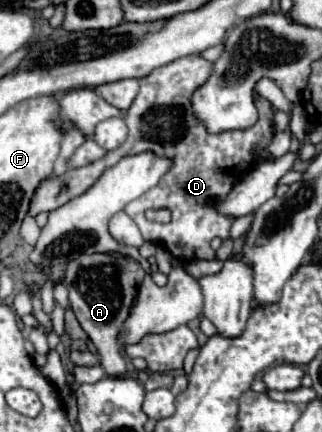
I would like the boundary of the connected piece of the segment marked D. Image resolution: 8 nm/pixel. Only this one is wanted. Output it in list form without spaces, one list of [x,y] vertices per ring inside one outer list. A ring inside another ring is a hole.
[[[182,57],[180,61],[172,61],[172,65],[164,65],[160,69],[154,69],[148,77],[140,79],[140,91],[136,95],[136,99],[132,101],[128,113],[126,113],[126,125],[128,125],[128,139],[124,141],[124,145],[120,145],[120,149],[106,153],[104,159],[94,161],[92,165],[80,167],[80,169],[68,169],[64,175],[58,175],[54,179],[48,179],[46,183],[42,183],[30,203],[30,215],[36,217],[38,213],[50,213],[54,209],[58,209],[60,205],[64,205],[66,201],[70,201],[72,197],[78,197],[80,193],[84,193],[92,181],[96,181],[96,177],[100,177],[100,173],[108,167],[112,167],[120,157],[124,155],[132,155],[132,153],[140,153],[144,149],[152,149],[154,153],[160,153],[164,157],[172,157],[176,161],[176,165],[160,179],[160,185],[156,185],[154,189],[150,189],[148,193],[144,193],[144,197],[138,197],[136,201],[132,201],[126,207],[126,213],[136,221],[136,225],[142,231],[144,241],[152,241],[158,243],[162,247],[166,247],[170,251],[172,257],[180,259],[180,261],[188,261],[188,259],[214,259],[214,249],[210,247],[210,241],[220,237],[220,239],[228,239],[228,231],[234,219],[228,217],[220,217],[220,213],[216,213],[216,209],[212,207],[216,199],[226,197],[230,193],[230,189],[234,187],[236,179],[260,157],[264,155],[264,147],[270,143],[274,129],[272,129],[272,119],[274,119],[274,109],[272,105],[260,97],[260,121],[252,127],[252,129],[244,129],[244,131],[232,131],[232,133],[218,133],[218,135],[210,135],[206,133],[206,129],[200,125],[200,121],[196,121],[196,117],[192,117],[192,109],[190,109],[190,95],[192,89],[198,89],[206,79],[208,73],[212,69],[210,61],[204,61],[202,57]],[[158,207],[166,207],[172,211],[172,221],[162,225],[162,223],[152,223],[146,221],[144,211],[148,209],[158,209]]]

